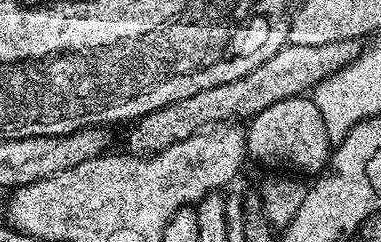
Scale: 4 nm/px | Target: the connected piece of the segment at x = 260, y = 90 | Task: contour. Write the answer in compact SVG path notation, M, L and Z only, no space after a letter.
M340 39L327 45L295 45L289 43L281 47L275 57L263 61L251 73L239 77L239 81L231 81L227 85L215 85L211 89L203 89L203 93L195 93L195 97L183 97L183 101L175 101L166 107L160 107L150 115L138 118L129 131L128 150L134 155L148 157L158 151L167 149L171 144L191 137L195 132L210 125L236 120L236 115L252 117L284 98L295 98L312 92L318 83L322 83L328 75L353 62L362 54L363 47L356 39Z

